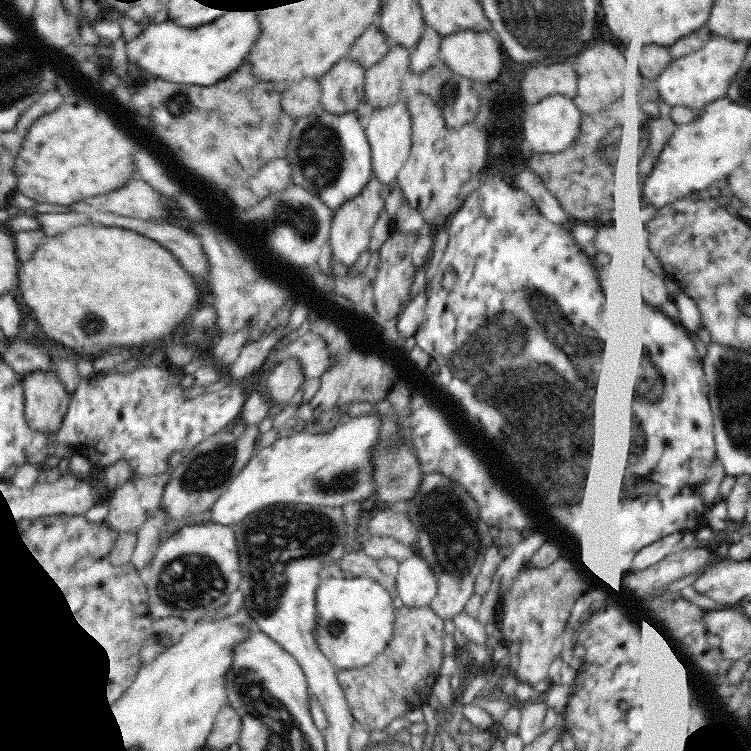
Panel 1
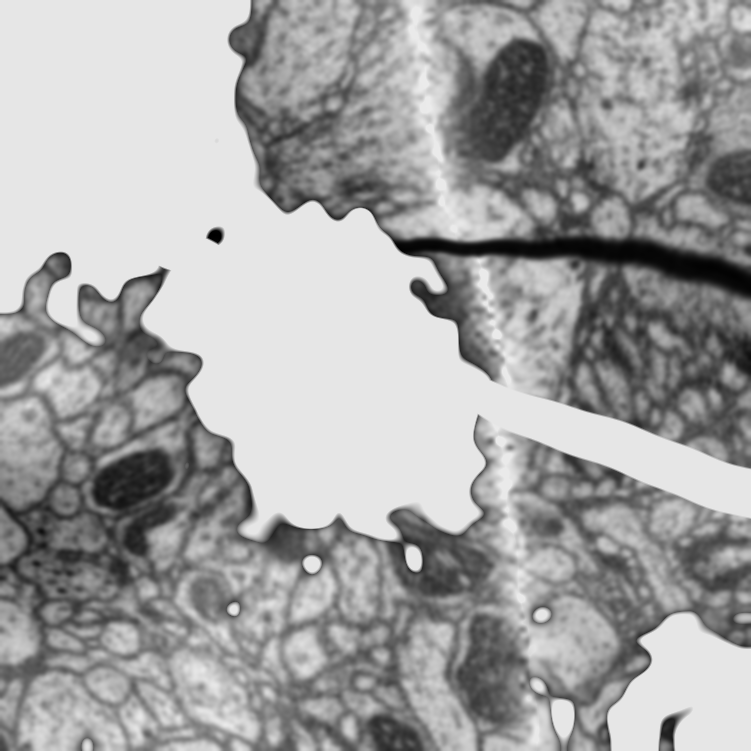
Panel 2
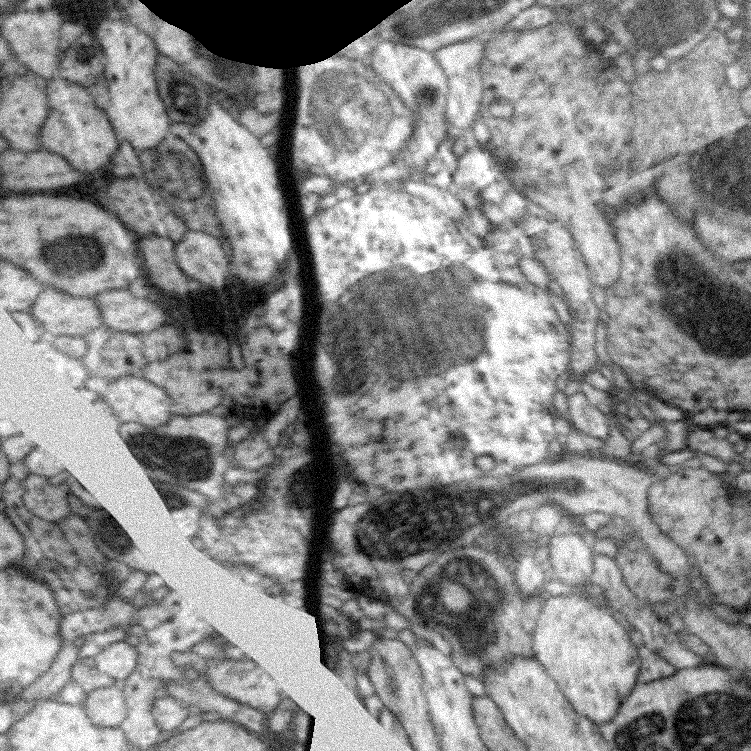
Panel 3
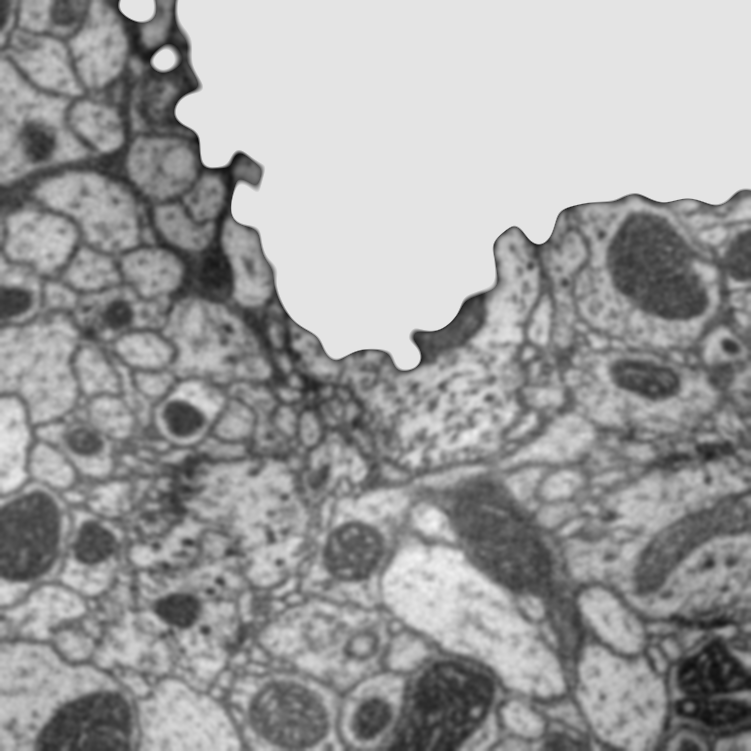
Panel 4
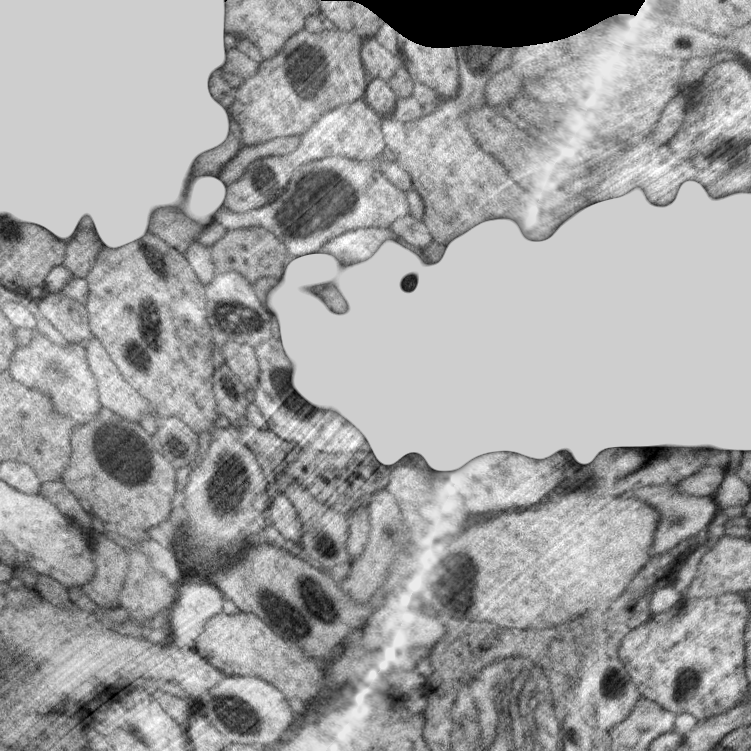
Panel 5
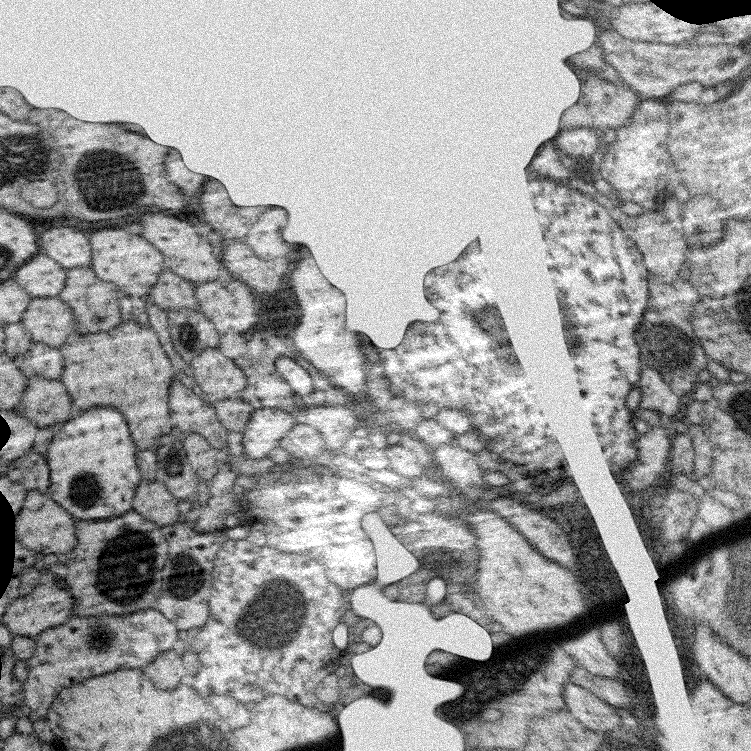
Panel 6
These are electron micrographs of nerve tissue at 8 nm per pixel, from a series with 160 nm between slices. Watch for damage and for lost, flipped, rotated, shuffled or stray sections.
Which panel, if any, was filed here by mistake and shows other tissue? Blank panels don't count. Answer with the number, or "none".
5

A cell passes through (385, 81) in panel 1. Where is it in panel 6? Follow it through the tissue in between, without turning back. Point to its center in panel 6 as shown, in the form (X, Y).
(203, 458)

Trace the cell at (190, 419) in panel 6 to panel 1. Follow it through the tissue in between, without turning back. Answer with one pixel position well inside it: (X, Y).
(400, 18)

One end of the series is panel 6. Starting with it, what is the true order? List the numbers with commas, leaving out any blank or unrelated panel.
6, 4, 3, 2, 1

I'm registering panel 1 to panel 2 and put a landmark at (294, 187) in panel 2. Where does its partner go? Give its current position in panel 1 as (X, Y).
(667, 237)

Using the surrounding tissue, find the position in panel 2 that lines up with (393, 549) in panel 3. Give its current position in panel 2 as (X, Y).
(410, 601)

